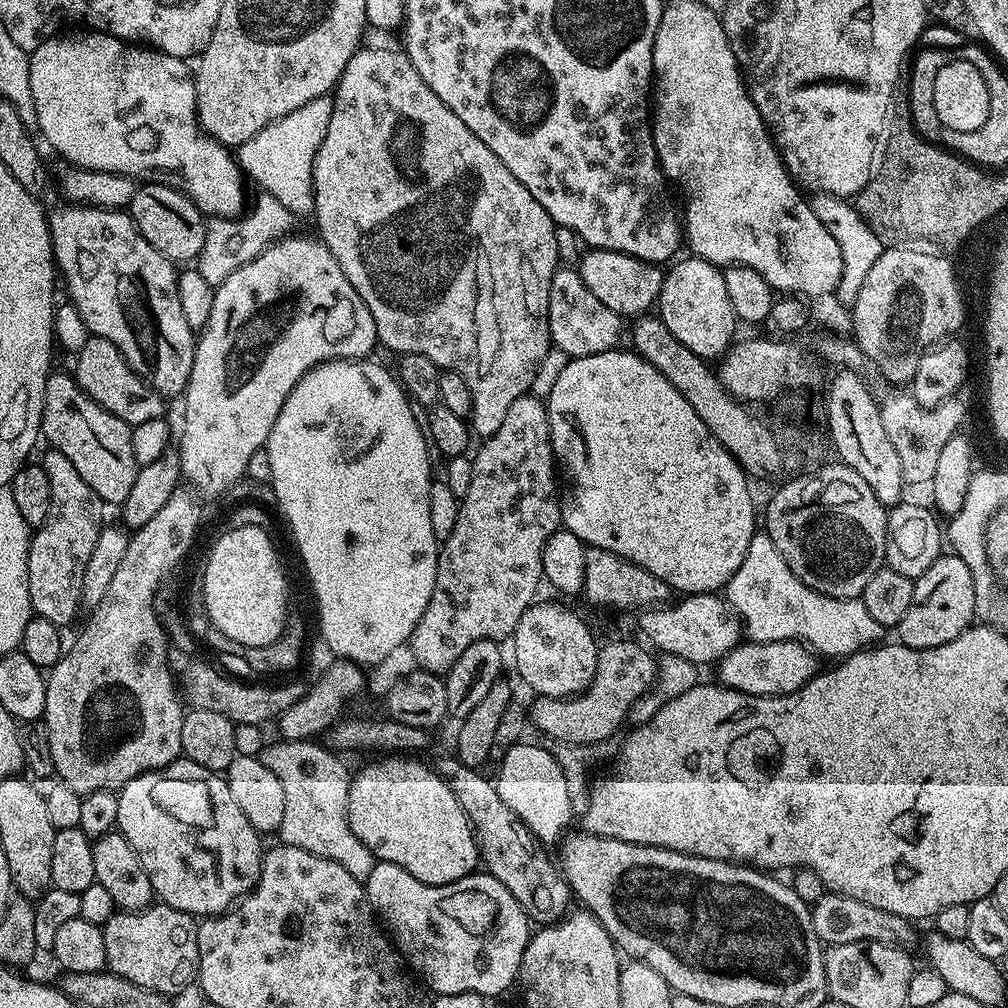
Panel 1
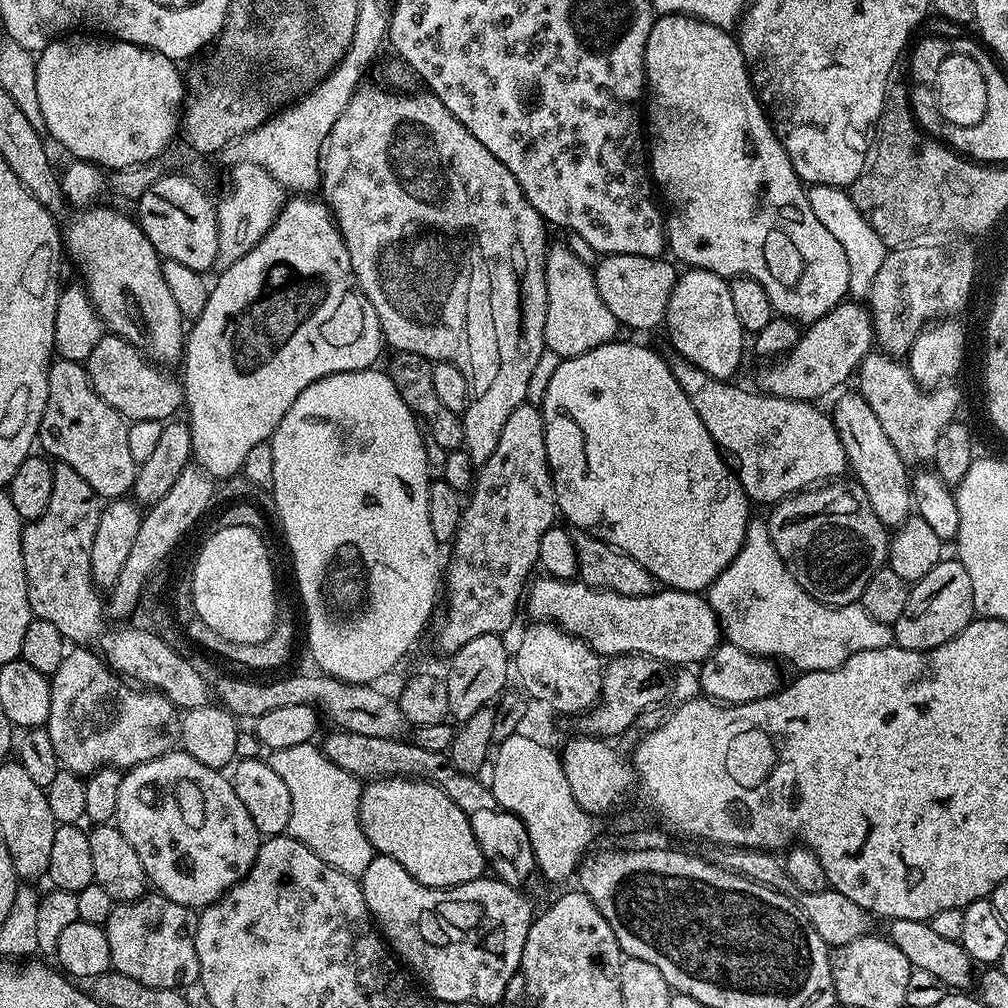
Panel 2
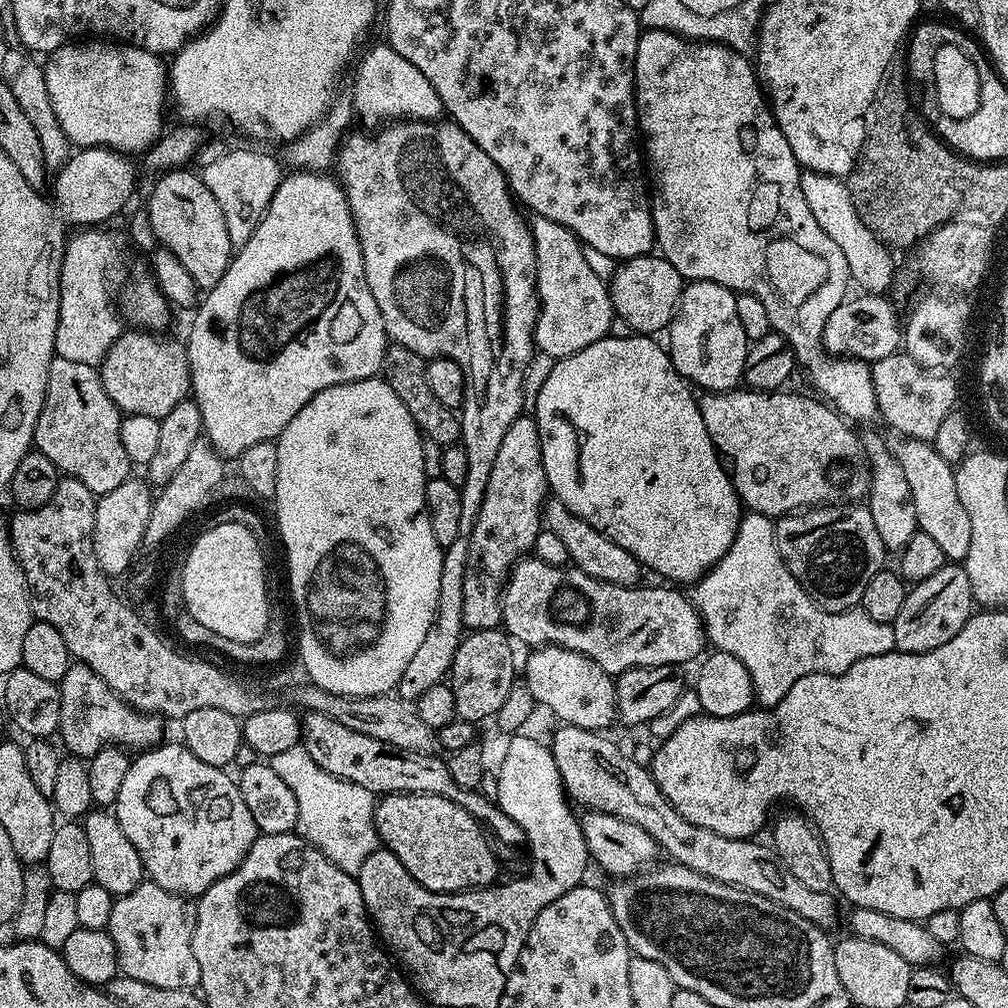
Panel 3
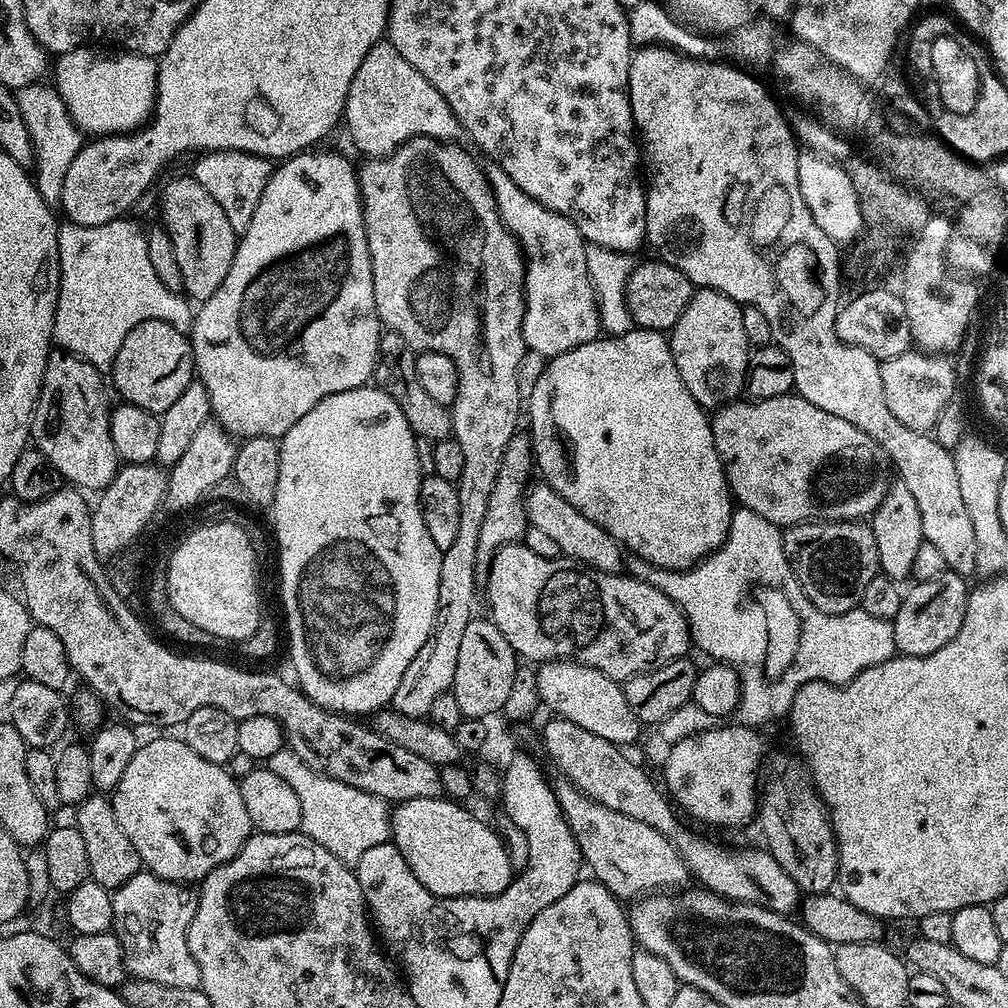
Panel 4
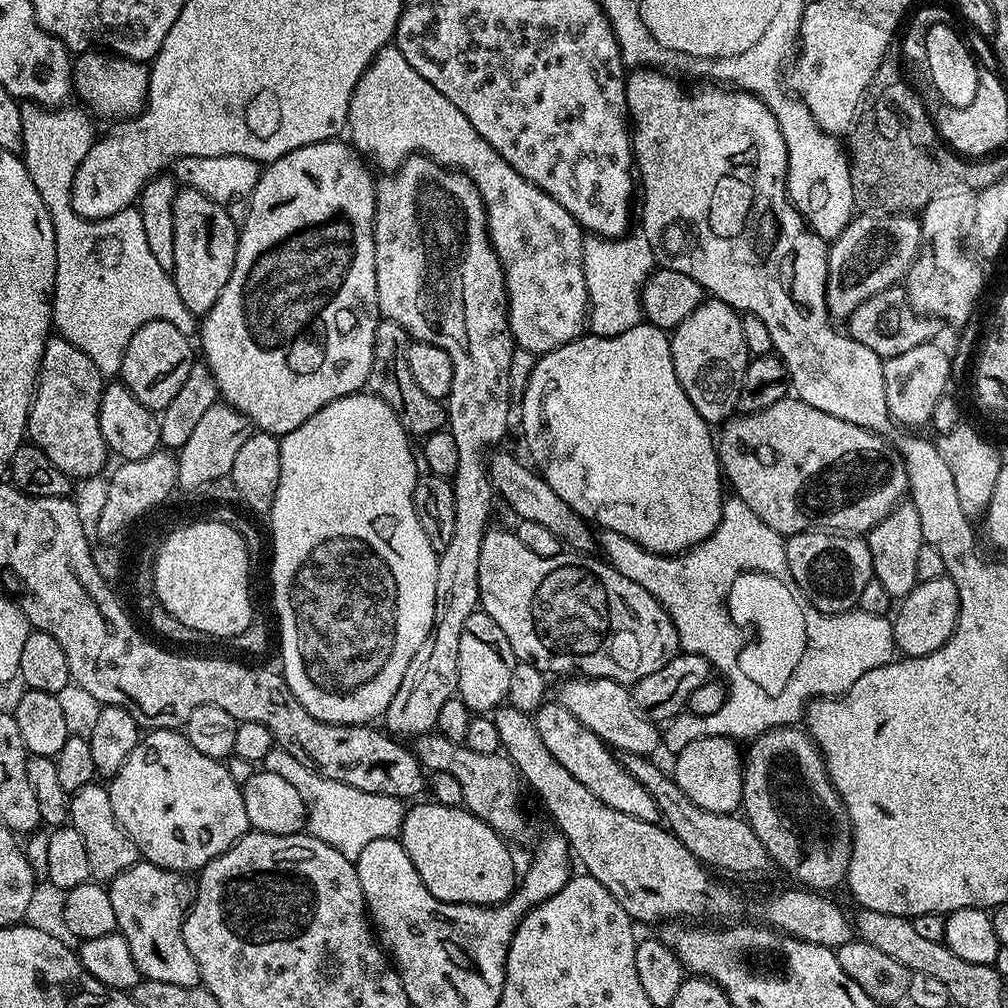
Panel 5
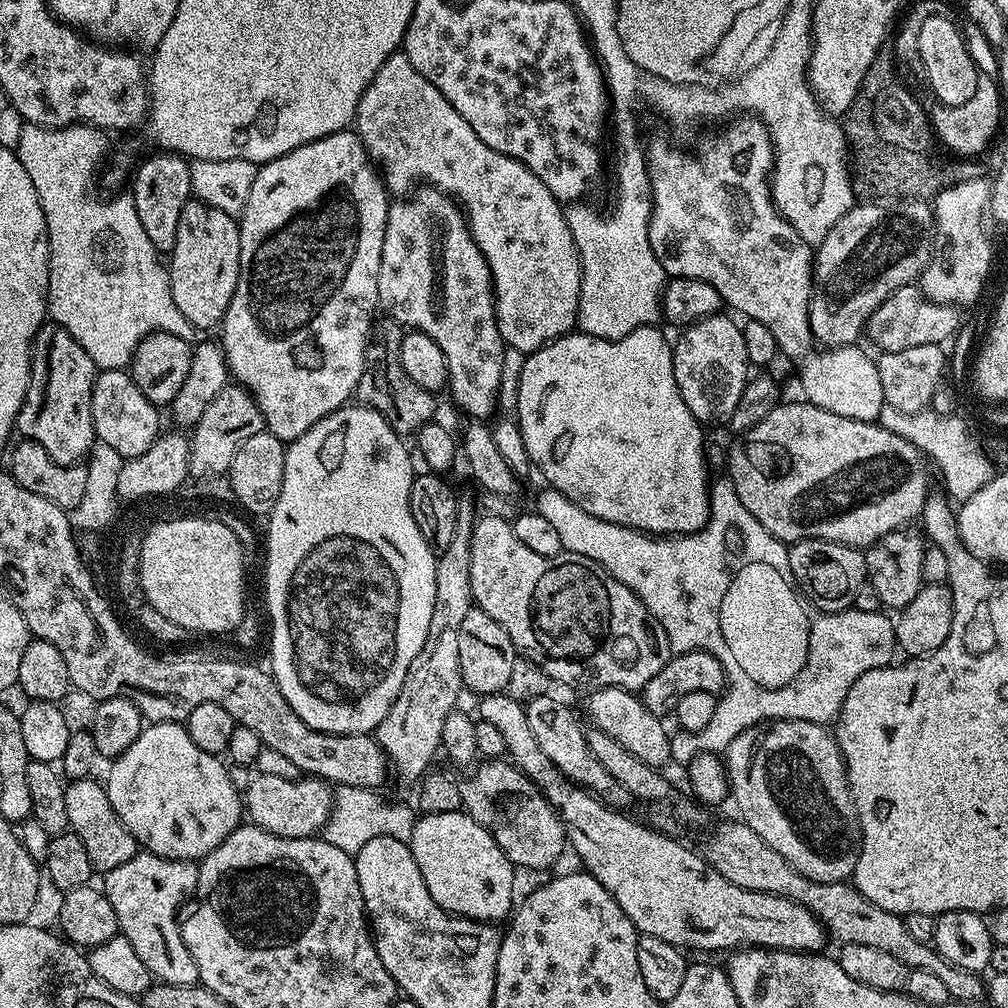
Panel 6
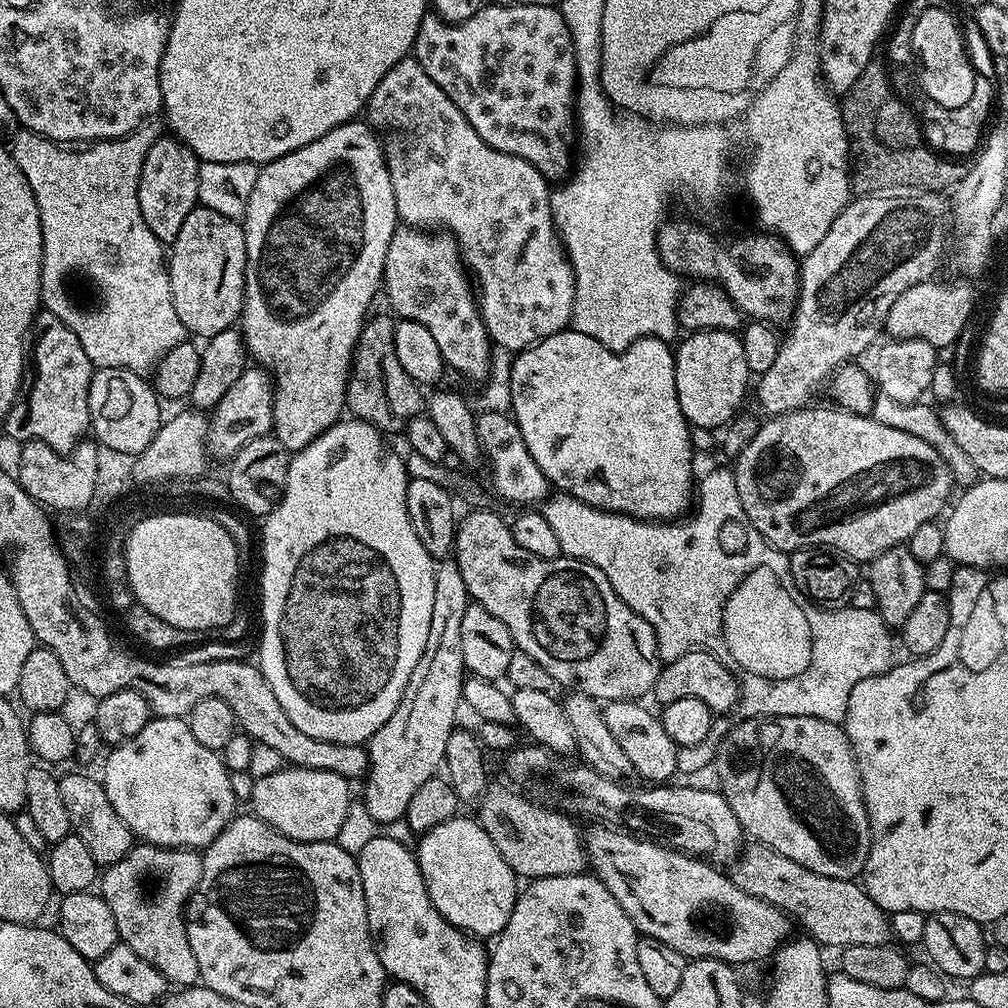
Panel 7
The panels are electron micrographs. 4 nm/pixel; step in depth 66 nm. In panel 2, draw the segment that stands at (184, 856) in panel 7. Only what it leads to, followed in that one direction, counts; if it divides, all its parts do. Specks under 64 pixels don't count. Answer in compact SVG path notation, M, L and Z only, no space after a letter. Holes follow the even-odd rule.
M145 894L128 904L116 904L110 918L102 926L110 942L112 968L126 974L126 978L134 978L134 982L142 982L142 986L184 990L187 989L187 984L195 985L200 978L196 953L197 919L197 909L187 908L178 902L170 902L170 898L159 894Z

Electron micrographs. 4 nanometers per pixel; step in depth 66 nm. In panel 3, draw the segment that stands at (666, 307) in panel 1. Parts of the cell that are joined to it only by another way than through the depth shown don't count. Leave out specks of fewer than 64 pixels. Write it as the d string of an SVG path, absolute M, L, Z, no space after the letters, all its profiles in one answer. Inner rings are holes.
M713 280L685 283L672 323L666 329L666 347L678 374L704 392L730 392L743 381L750 341L738 319L736 297L731 288Z

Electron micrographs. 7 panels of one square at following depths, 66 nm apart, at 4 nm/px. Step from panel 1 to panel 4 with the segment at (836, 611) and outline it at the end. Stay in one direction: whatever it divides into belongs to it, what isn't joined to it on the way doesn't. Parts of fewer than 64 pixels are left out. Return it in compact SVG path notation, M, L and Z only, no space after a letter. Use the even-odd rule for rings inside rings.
M743 506L737 507L733 511L728 539L725 540L724 544L720 548L717 548L711 556L700 561L694 567L682 571L668 571L665 568L655 568L639 558L631 559L628 564L629 566L630 568L628 570L631 575L637 579L647 581L648 584L653 585L658 590L662 590L667 597L671 598L683 610L683 614L687 618L689 635L691 637L704 636L705 648L708 650L720 650L720 656L718 656L719 661L731 665L736 673L738 673L740 680L738 720L741 724L761 726L760 724L768 724L771 720L783 721L787 717L788 711L792 709L792 703L798 694L798 690L806 682L821 680L822 682L830 682L831 684L848 684L862 670L866 670L870 666L878 666L882 662L886 662L897 655L891 620L870 618L870 614L866 614L863 608L859 606L853 608L850 612L843 612L837 616L829 616L827 612L818 610L814 606L814 602L810 602L810 598L806 598L802 586L796 580L796 575L792 573L792 567L788 565L788 556L784 553L784 537L781 529L775 524L766 522L766 518L762 518L762 514L754 514L754 510Z

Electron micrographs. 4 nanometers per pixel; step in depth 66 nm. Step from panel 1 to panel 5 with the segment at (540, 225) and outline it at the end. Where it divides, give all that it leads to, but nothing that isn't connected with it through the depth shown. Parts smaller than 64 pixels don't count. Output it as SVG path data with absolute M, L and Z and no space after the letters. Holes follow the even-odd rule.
M417 154L409 156L406 163L397 168L391 174L384 174L379 177L376 185L376 221L372 224L374 230L374 266L376 267L376 293L378 294L378 306L383 319L398 322L402 330L408 332L413 341L421 340L430 342L430 346L438 346L450 354L450 362L454 362L454 374L456 375L455 396L449 399L446 404L448 413L447 431L454 434L454 442L458 442L458 470L455 476L451 477L452 489L454 490L454 538L450 538L446 550L438 553L438 582L434 582L434 602L436 613L430 634L422 646L418 646L418 654L410 658L410 666L406 666L406 674L402 674L402 683L398 685L398 694L390 698L390 706L384 711L382 724L391 735L397 738L415 738L424 736L427 732L435 729L438 722L438 713L442 711L443 704L452 696L457 695L458 686L458 642L462 639L462 626L466 626L466 618L477 611L480 602L480 591L478 590L478 553L482 550L482 538L490 530L488 519L492 516L492 480L488 476L488 462L486 457L490 449L508 432L508 415L513 415L514 401L511 396L510 386L510 360L514 349L512 331L508 325L508 291L504 281L504 265L501 264L498 254L492 249L492 240L488 237L488 219L482 198L469 176L455 168L446 168L443 164L434 162L429 156Z

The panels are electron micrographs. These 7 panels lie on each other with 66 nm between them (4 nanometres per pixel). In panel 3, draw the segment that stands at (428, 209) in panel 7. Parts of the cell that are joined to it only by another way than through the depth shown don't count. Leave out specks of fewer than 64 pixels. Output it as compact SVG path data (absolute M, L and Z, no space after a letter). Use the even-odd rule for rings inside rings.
M380 42L365 52L358 64L350 95L358 120L372 130L398 120L439 121L445 115L444 104L434 86L426 82L426 74L422 74L386 42ZM537 215L531 217L530 227L536 243L536 296L540 299L535 347L555 358L578 354L613 331L612 299L605 277L590 270L585 245L569 228Z

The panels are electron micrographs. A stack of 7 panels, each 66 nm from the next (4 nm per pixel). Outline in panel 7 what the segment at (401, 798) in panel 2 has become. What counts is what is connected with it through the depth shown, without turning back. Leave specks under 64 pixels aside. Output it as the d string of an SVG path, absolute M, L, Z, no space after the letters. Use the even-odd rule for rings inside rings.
M457 814L423 833L419 840L416 863L438 914L470 936L499 936L516 905L518 877L506 866L506 858L498 854L498 846L494 846L479 819L467 820L464 814Z

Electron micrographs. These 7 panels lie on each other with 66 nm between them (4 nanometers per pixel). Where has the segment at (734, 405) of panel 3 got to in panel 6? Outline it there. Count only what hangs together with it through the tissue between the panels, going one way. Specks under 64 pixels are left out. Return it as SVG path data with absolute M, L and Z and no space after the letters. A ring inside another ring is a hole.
M807 402L784 403L777 403L776 408L770 410L770 414L762 418L762 422L758 422L758 426L754 426L749 432L739 433L735 437L736 441L728 448L727 475L734 482L738 498L742 498L742 506L746 506L746 510L750 510L750 514L754 514L754 518L758 518L758 522L762 522L762 526L766 526L766 530L770 530L774 538L784 541L789 546L797 544L799 540L833 540L851 548L867 550L875 540L881 540L886 534L911 525L911 520L915 521L919 517L921 510L924 509L924 502L930 495L928 489L930 464L925 453L917 450L910 442L906 442L906 438L898 438L898 434L886 430L878 422L867 424L854 418L842 418L842 414L830 414L828 408L819 408Z

